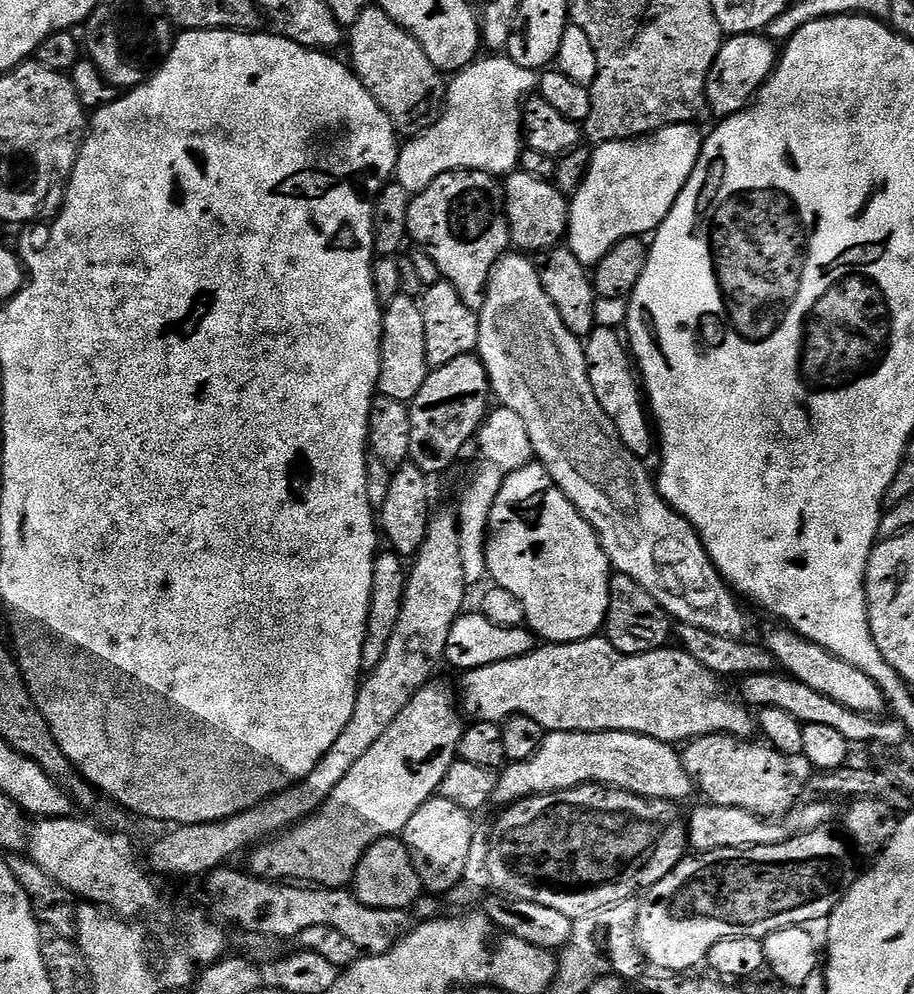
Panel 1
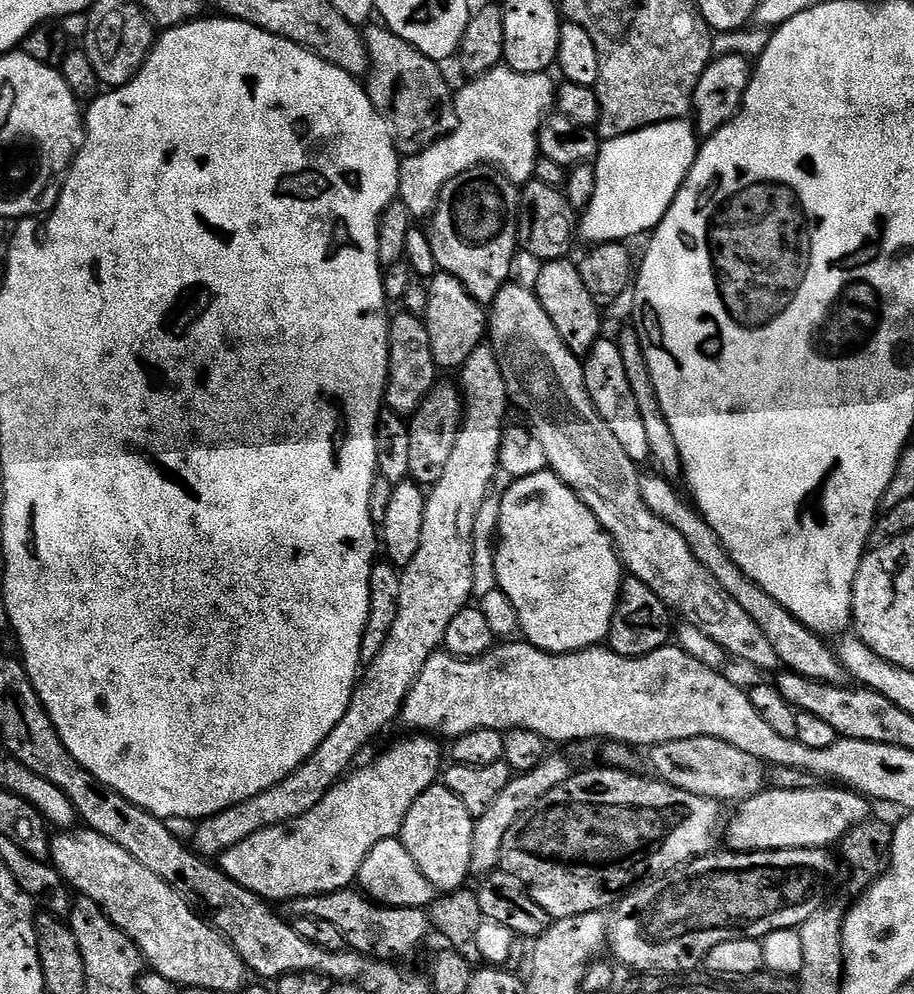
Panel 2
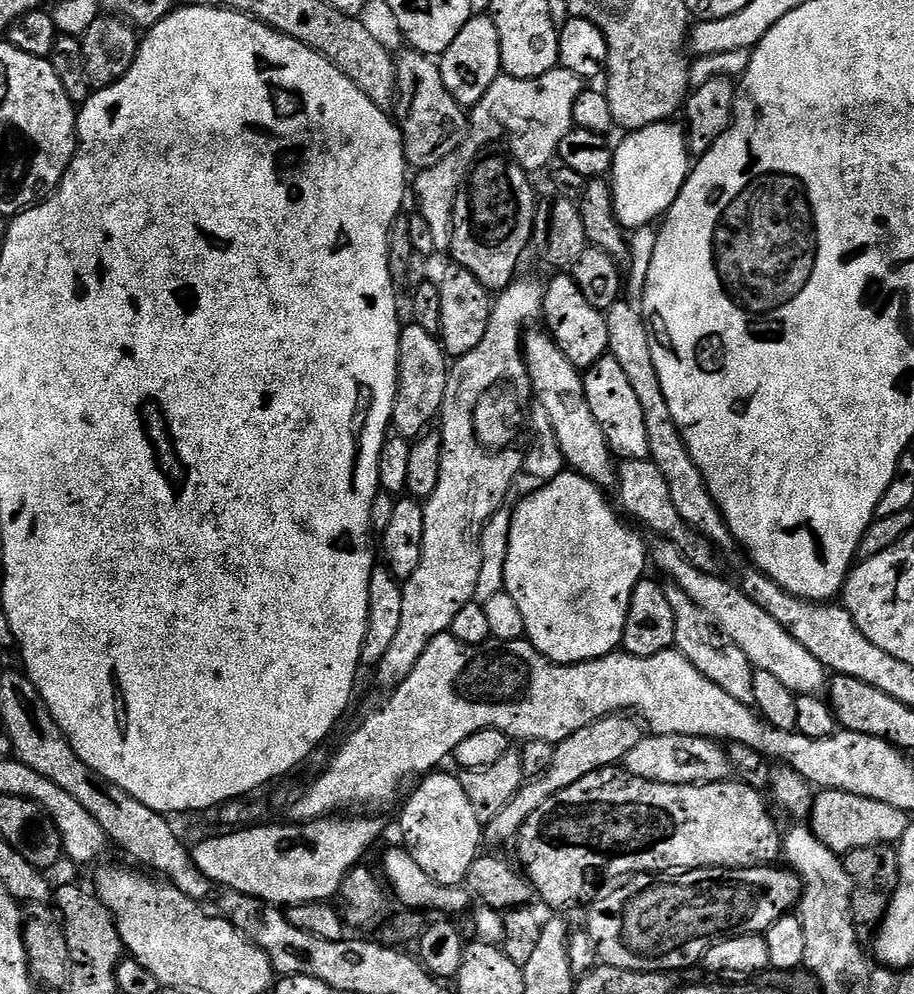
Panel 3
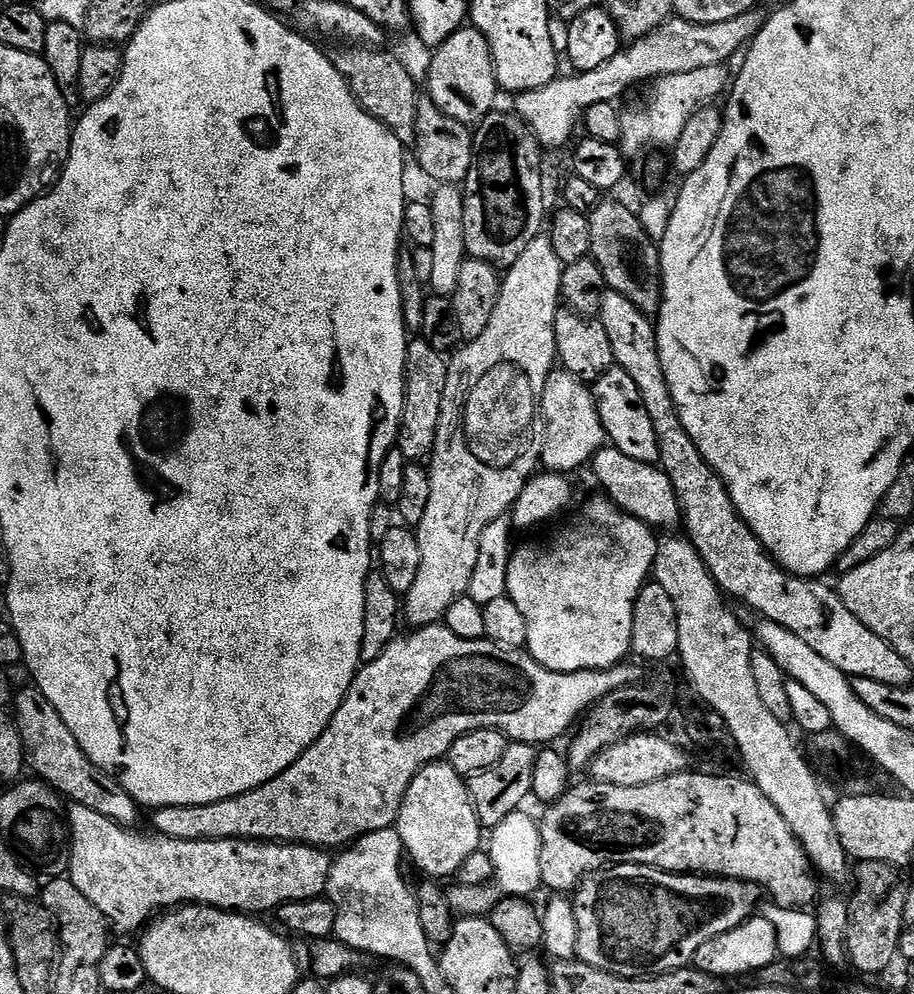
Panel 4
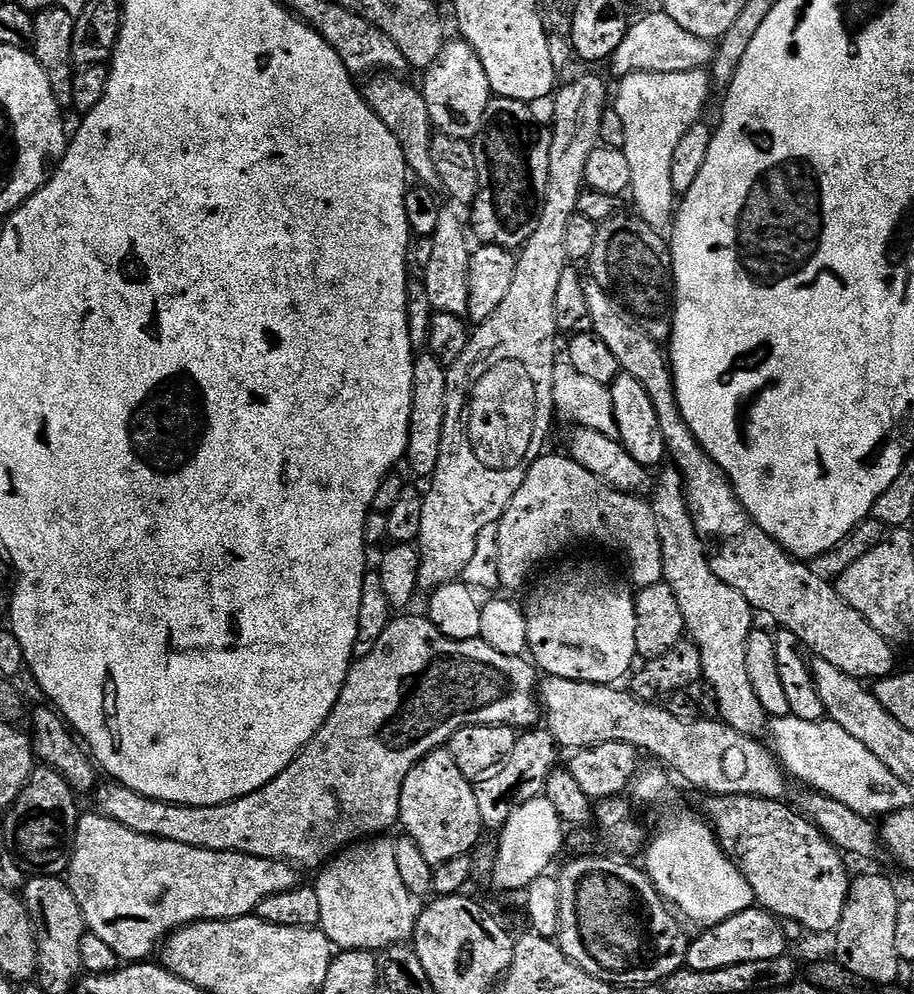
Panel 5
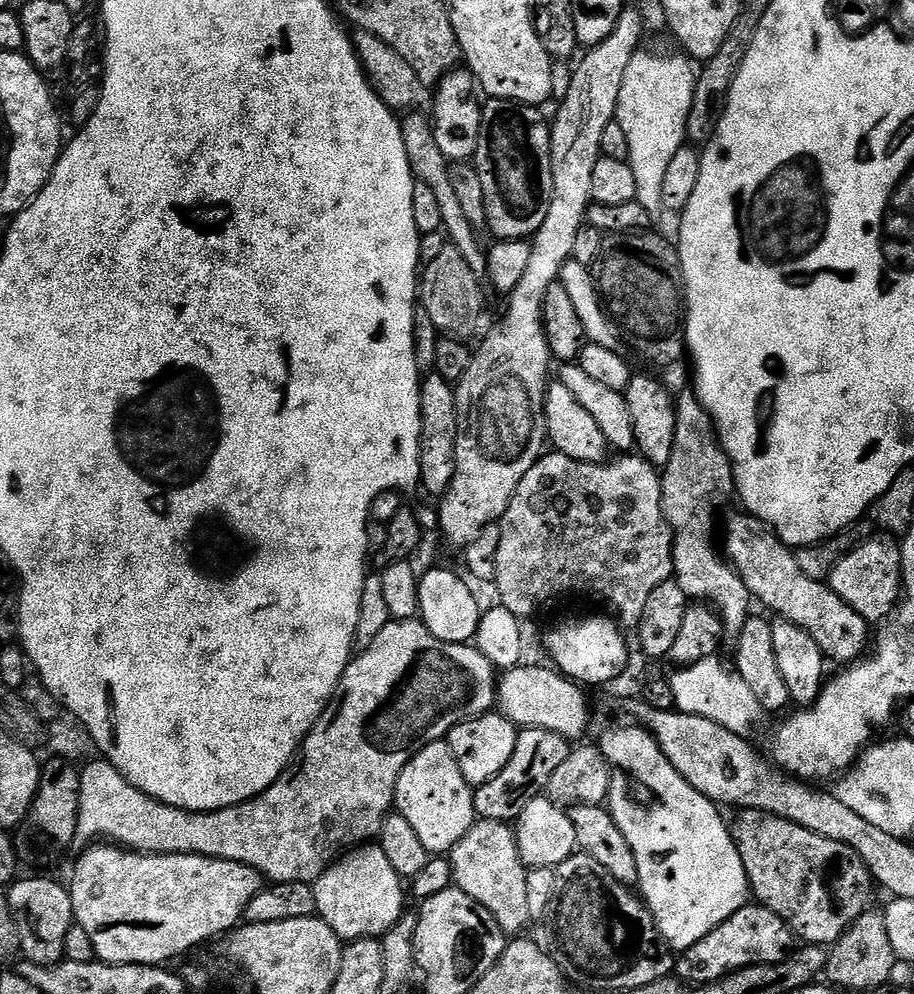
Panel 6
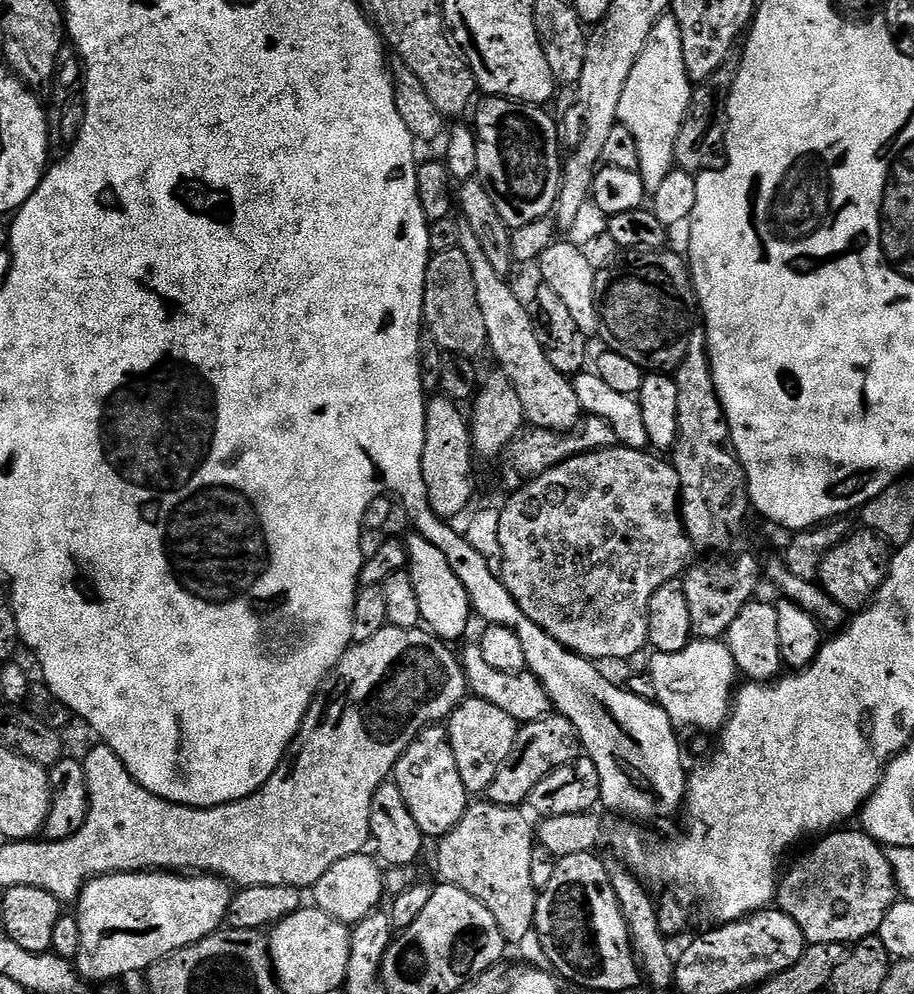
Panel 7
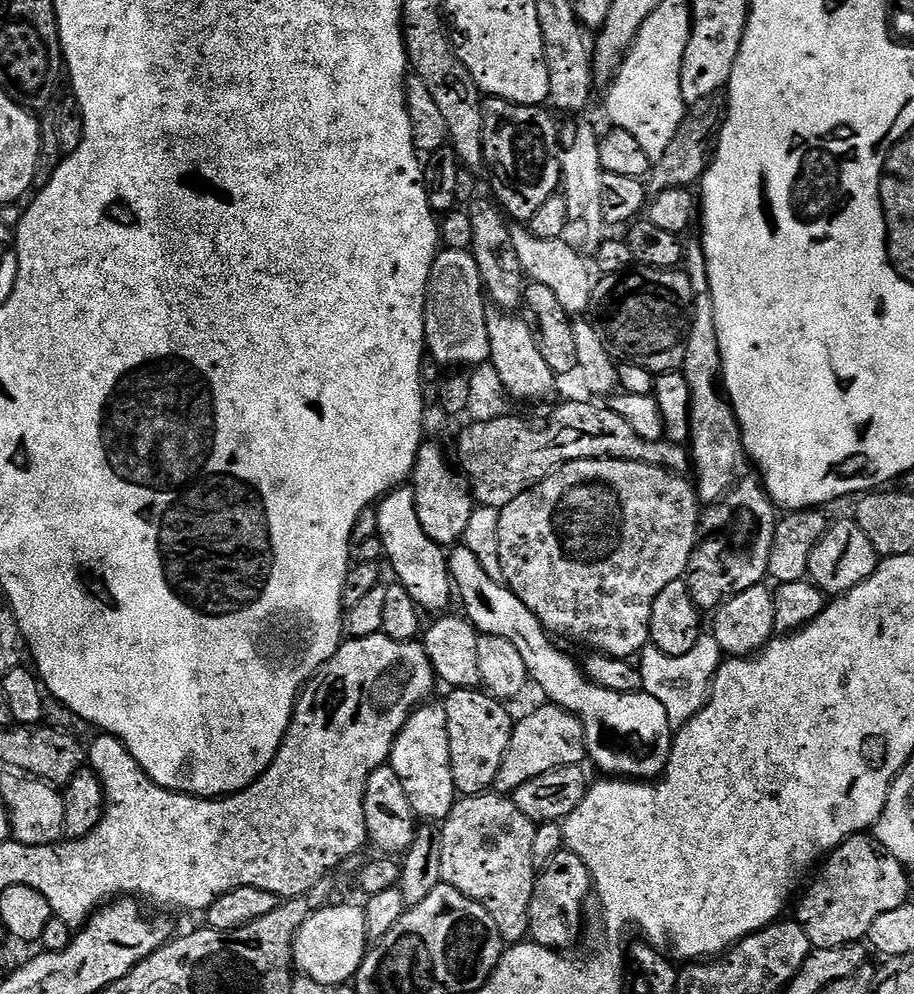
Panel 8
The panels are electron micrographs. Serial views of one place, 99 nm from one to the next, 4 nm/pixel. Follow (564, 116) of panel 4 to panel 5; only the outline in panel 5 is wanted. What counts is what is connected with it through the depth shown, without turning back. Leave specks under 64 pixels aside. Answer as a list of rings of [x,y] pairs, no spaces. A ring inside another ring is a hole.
[[[656,10],[641,20],[633,19],[629,23],[626,38],[622,38],[622,46],[618,46],[612,56],[610,67],[616,78],[623,78],[635,72],[682,74],[690,70],[707,69],[715,56],[716,44],[713,41],[689,34],[663,10]]]

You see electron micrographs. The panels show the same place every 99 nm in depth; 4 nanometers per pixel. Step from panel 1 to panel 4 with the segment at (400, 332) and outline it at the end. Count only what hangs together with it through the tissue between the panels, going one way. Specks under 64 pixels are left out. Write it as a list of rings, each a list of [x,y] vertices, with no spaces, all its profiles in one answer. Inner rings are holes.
[[[422,338],[409,343],[408,357],[404,363],[404,416],[400,419],[398,447],[409,462],[424,462],[431,457],[438,438],[438,422],[442,418],[442,394],[446,394],[448,360],[445,353],[434,350]]]

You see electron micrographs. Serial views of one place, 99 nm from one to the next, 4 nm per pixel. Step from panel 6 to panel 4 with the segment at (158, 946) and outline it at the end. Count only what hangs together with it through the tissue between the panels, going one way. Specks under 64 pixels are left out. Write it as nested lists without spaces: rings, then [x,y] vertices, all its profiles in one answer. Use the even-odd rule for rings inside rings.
[[[69,803],[68,831],[72,833],[72,857],[67,875],[98,906],[109,925],[120,932],[139,933],[161,910],[183,904],[207,904],[226,912],[260,914],[288,904],[291,900],[309,900],[324,896],[333,857],[311,844],[286,844],[271,840],[171,840],[159,834],[143,836],[131,827],[102,818],[90,806]]]

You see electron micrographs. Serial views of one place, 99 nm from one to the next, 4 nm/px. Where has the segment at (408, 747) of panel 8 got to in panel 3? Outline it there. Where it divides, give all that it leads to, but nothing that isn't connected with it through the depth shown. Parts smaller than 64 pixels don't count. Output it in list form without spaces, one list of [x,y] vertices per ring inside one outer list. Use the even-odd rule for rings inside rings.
[[[433,770],[419,781],[412,792],[412,797],[404,804],[400,812],[400,832],[404,835],[403,847],[442,886],[461,887],[474,866],[476,857],[482,852],[482,826],[466,790],[462,790],[459,775]]]

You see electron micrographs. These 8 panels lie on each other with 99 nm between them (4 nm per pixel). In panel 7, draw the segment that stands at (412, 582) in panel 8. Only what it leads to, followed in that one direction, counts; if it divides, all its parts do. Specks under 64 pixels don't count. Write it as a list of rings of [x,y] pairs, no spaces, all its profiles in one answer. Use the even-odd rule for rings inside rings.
[[[418,534],[407,537],[405,544],[408,552],[408,571],[417,591],[421,621],[433,635],[445,642],[453,642],[452,640],[465,634],[470,618],[472,619],[469,595],[452,571],[450,562],[446,561],[442,550]]]

